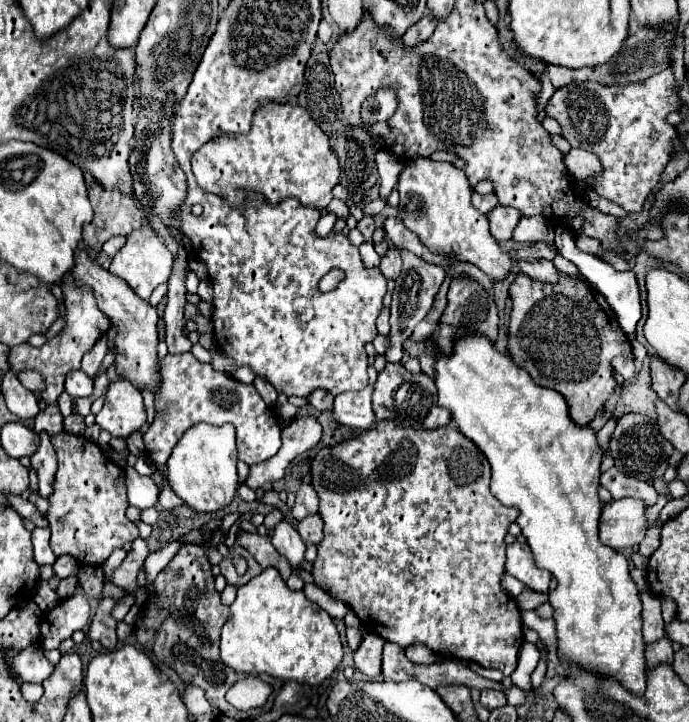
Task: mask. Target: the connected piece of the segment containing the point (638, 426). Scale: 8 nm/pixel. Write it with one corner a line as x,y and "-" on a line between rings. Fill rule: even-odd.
629,413
617,421
617,429
609,441
609,451
615,459
615,467
621,469
625,475
641,479
641,481
649,481
655,477
663,477
665,469
669,467
673,445
665,437
661,437
659,427
653,419
649,419
647,415

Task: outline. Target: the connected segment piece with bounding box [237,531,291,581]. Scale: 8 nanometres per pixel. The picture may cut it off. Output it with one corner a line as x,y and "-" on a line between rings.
239,533
237,537
237,543
243,545
253,557
255,561
261,565
261,567
275,567
281,577
287,581
289,575
291,575
291,567
289,563
285,561
285,557
281,557
281,553
277,553
277,549
273,549
269,537
261,537
257,533

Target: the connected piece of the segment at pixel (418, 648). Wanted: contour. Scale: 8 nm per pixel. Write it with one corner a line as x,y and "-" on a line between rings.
411,645
405,649
407,659
413,663
433,663
437,661
437,653
433,653
431,649
423,647
423,645

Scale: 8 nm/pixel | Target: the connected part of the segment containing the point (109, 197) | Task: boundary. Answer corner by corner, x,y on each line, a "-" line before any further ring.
97,183
89,189
89,201
95,209
95,217
83,227
83,241
87,245
107,241
113,235
129,235
143,225
143,213
137,205
121,201
117,193
105,193

